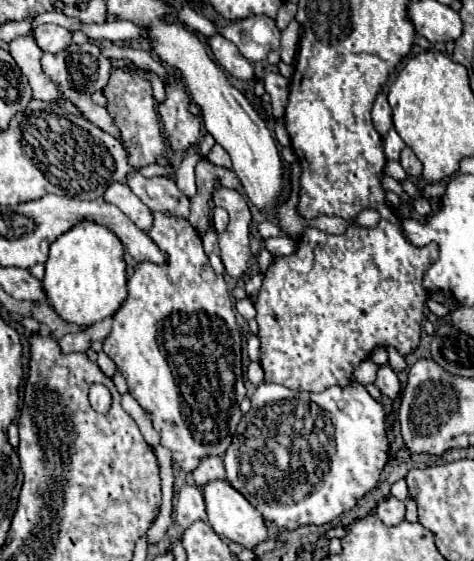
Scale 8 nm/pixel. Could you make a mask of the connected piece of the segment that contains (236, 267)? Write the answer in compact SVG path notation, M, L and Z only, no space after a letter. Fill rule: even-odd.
M220 187L216 189L212 201L214 205L224 207L230 215L230 223L226 231L218 235L218 251L226 273L238 279L246 271L248 259L250 259L248 233L250 233L252 215L244 197L236 189Z

